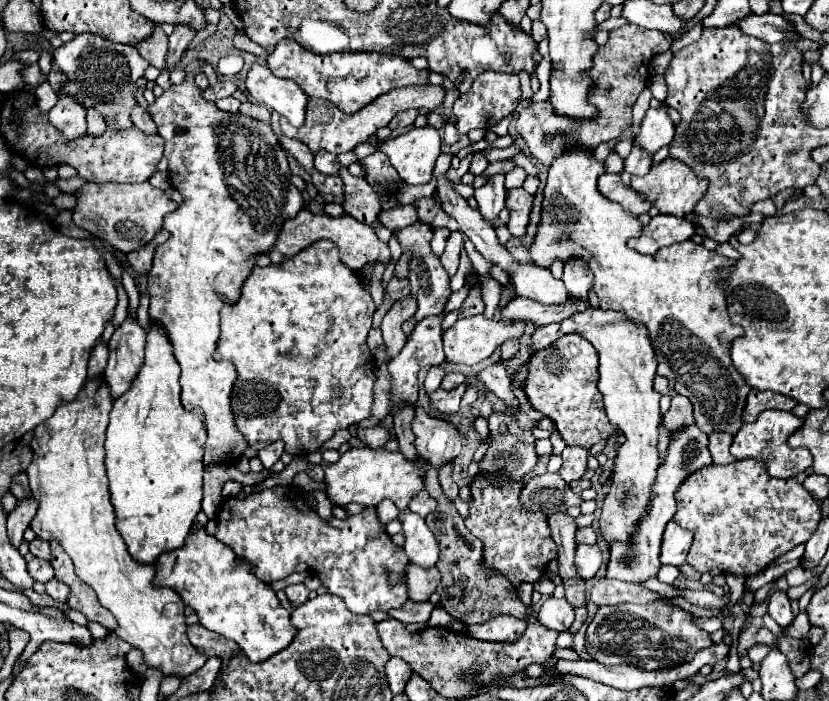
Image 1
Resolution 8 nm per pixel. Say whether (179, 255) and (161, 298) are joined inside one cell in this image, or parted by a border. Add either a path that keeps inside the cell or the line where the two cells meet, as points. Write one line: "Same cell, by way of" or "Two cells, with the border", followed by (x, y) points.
Same cell, by way of (166, 275)

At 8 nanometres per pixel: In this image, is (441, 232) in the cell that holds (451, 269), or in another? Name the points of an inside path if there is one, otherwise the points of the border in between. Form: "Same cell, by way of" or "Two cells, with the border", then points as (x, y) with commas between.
Two cells, with the border (440, 258), (445, 250), (446, 243), (452, 231)

